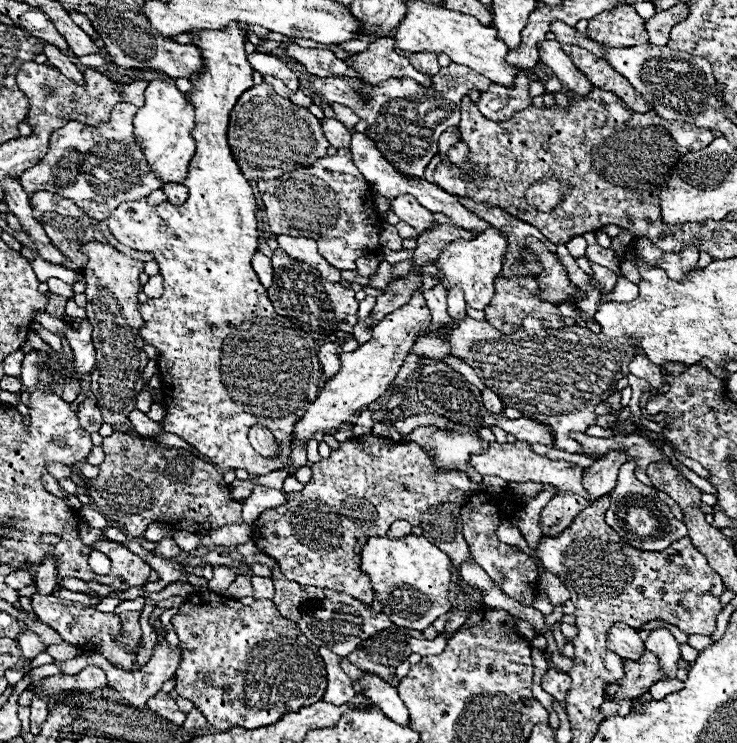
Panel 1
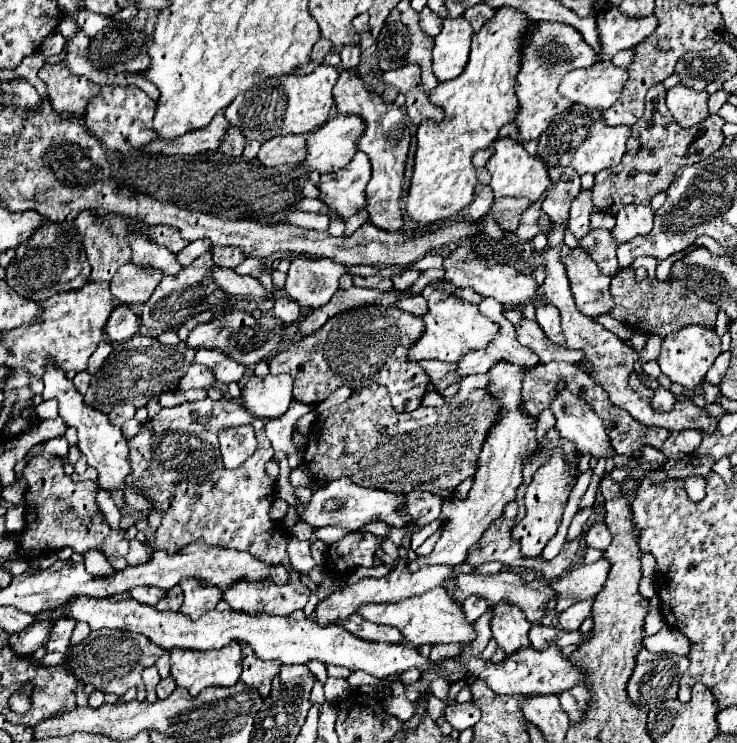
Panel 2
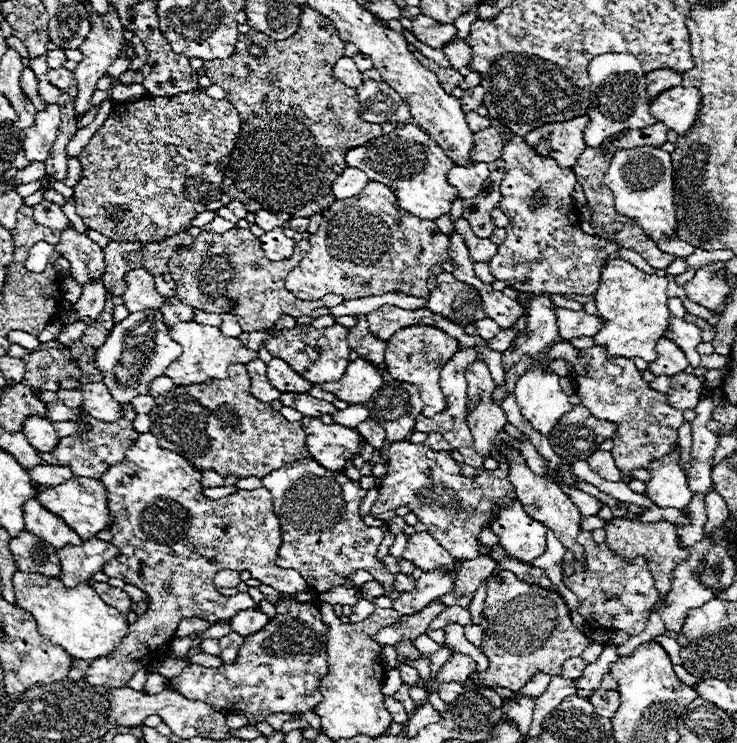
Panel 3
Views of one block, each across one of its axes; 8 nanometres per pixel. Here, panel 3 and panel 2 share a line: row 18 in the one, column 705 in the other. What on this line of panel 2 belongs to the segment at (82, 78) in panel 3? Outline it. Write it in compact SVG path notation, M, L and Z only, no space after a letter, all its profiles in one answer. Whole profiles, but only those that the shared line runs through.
M682 84L668 90L666 106L682 128L690 128L710 116L708 114L708 92L706 90L696 92Z

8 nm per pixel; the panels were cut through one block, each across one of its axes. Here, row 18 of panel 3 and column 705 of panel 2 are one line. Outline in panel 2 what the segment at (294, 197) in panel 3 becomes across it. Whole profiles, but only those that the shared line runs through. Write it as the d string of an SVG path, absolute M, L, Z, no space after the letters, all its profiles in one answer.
M626 268L626 272L620 272L616 278L612 278L610 294L614 296L614 308L608 314L628 324L636 332L658 334L660 338L666 338L668 334L678 332L678 328L684 328L684 324L704 324L704 328L710 330L716 326L718 306L690 292L680 280L636 280L636 270Z

